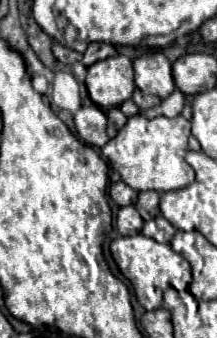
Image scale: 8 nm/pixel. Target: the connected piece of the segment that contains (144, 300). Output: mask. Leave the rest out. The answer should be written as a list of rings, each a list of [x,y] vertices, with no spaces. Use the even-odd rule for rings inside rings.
[[[135,234],[135,236],[123,236],[111,242],[111,256],[117,262],[119,270],[123,272],[123,276],[131,282],[135,296],[139,300],[139,304],[146,311],[156,310],[159,305],[151,304],[151,300],[161,302],[163,300],[163,292],[173,286],[177,290],[187,290],[191,284],[191,266],[189,262],[173,252],[173,248],[169,244],[159,244],[153,238],[147,238],[143,234]]]

